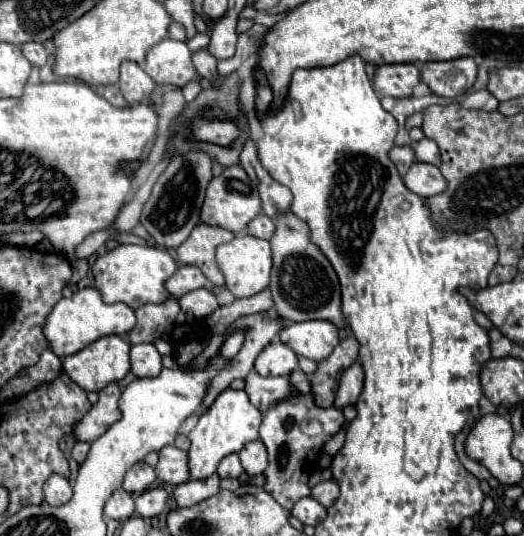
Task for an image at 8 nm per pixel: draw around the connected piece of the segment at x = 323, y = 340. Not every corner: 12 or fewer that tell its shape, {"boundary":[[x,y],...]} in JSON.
{"boundary":[[330,321],[290,323],[280,333],[296,355],[322,361],[340,343]]}

